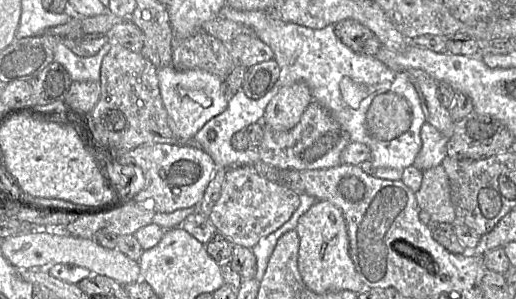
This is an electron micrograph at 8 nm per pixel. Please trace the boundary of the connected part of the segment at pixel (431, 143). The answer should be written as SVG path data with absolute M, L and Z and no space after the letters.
M425 122L420 130L421 149L412 166L424 172L441 165L447 156L446 145L449 137L440 133L435 127Z

